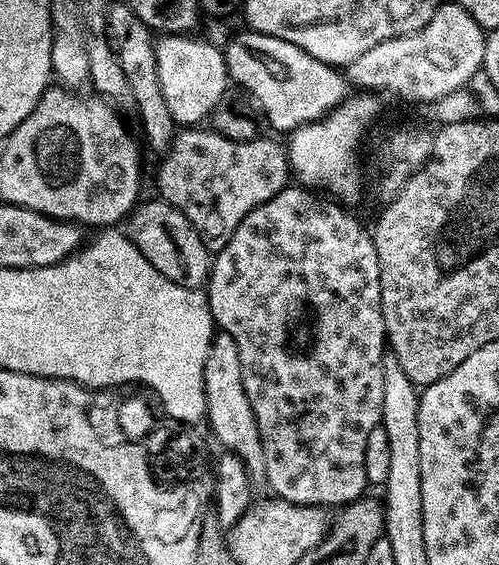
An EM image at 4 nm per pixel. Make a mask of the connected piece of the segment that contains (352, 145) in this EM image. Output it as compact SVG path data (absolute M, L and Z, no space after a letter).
M370 92L355 95L355 98L354 95L347 97L319 122L309 122L293 131L289 135L290 142L285 143L286 158L290 161L293 177L301 185L315 191L331 190L326 192L342 204L358 202L362 198L362 170L357 166L357 150L366 138L366 129L378 118L375 95Z

